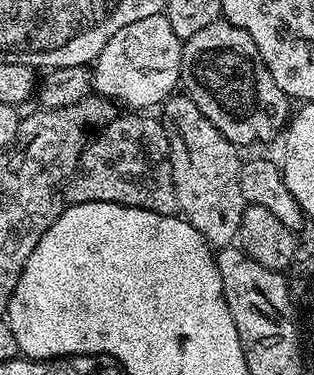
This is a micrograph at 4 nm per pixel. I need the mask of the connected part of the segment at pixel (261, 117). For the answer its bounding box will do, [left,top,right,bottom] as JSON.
[180,21,290,149]

